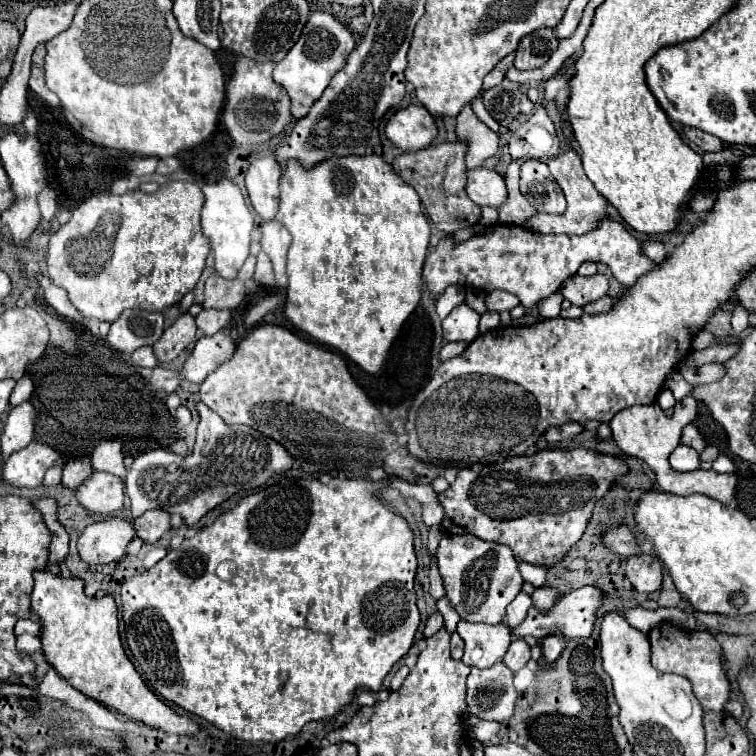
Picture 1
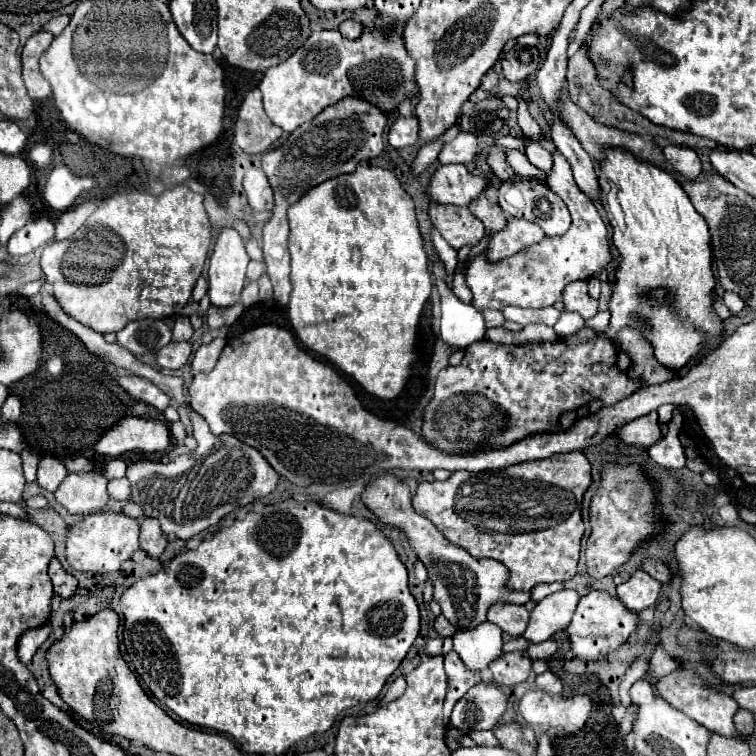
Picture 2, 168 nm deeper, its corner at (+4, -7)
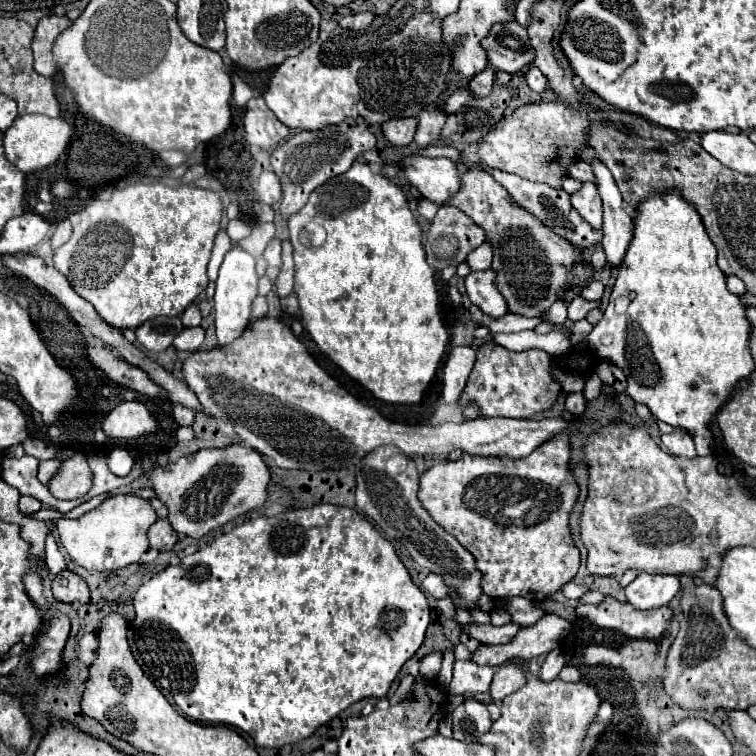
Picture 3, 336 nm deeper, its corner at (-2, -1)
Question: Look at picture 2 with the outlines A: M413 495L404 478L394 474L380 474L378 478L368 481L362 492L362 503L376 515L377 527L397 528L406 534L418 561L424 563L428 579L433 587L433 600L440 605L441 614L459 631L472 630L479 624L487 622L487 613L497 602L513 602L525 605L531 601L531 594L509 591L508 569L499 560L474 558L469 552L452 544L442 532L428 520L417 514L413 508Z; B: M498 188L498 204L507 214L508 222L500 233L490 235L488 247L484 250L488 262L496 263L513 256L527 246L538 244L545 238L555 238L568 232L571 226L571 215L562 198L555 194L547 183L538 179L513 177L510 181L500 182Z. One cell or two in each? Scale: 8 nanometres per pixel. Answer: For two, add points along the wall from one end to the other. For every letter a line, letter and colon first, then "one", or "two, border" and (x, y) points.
A: one
B: two, border (508, 218), (510, 216), (519, 217), (534, 222), (546, 237)

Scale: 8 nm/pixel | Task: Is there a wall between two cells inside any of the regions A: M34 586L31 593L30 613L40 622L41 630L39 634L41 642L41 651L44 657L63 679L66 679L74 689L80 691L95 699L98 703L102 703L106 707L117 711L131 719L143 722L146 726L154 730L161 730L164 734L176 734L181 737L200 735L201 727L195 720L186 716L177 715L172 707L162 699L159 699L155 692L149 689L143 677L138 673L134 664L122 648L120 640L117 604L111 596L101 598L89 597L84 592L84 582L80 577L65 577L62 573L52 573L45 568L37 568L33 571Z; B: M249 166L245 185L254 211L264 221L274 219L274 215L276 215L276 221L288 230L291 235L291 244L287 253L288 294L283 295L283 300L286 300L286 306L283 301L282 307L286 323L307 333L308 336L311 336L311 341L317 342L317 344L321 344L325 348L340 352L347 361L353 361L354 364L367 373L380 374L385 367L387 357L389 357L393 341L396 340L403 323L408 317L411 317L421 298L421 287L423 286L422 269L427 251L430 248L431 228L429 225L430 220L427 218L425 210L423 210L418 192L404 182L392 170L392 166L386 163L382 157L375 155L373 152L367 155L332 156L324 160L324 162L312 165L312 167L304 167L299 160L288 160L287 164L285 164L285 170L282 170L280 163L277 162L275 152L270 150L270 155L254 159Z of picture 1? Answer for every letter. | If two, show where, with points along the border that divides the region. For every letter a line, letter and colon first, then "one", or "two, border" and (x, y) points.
A: one
B: two, border (283, 170), (277, 181), (276, 214)

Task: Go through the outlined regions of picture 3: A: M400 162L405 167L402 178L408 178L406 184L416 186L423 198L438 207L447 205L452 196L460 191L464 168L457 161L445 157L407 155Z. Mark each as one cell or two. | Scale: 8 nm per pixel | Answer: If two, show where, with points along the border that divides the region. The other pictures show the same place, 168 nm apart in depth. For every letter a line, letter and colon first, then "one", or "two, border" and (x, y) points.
A: one

